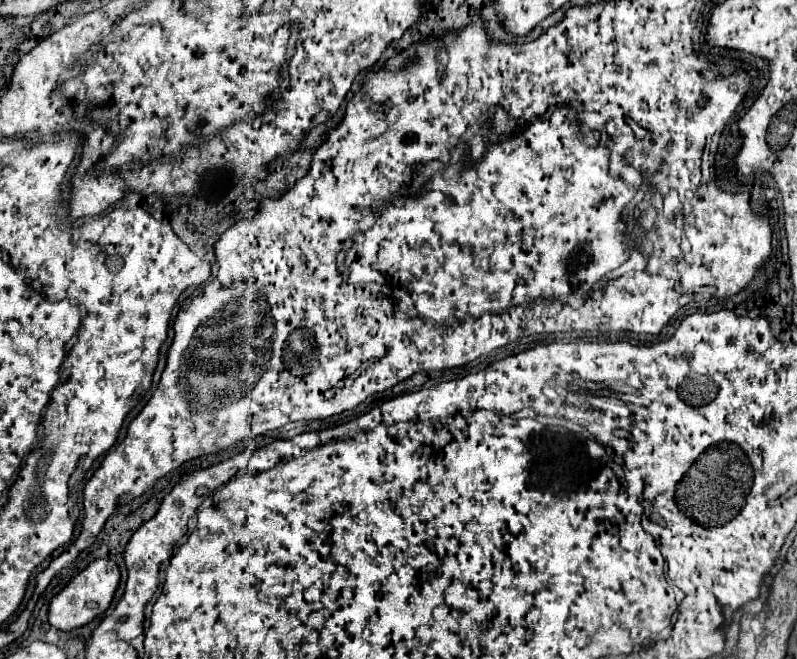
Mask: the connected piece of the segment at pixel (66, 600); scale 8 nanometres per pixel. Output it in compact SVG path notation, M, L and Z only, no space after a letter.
M94 560L60 594L52 598L48 622L62 632L68 632L68 630L74 630L74 628L80 628L92 622L96 616L102 616L108 610L118 584L120 584L120 570L116 562L114 560Z

